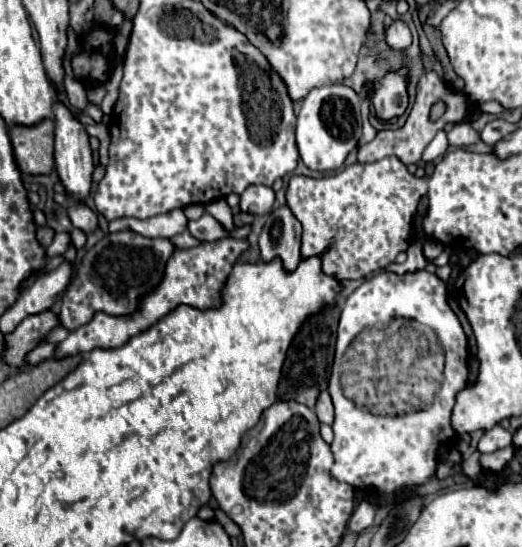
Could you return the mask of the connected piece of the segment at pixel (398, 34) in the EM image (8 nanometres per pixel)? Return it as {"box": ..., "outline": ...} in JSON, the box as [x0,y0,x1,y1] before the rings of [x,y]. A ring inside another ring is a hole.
{"box":[386,21,412,51],"outline":[[[394,21],[386,29],[386,43],[394,51],[406,51],[412,45],[412,33],[404,21]]]}

